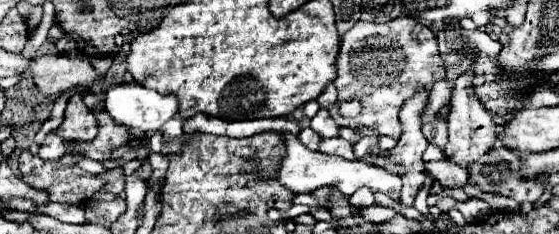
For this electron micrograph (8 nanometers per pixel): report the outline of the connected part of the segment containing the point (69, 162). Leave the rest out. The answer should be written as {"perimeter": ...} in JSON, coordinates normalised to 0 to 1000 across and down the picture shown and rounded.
{"perimeter":[[[41,645],[34,671],[34,731],[41,774],[48,774],[52,791],[59,791],[63,808],[81,808],[88,825],[91,859],[102,859],[116,876],[148,872],[161,846],[184,782],[174,774],[163,739],[145,731],[134,688],[141,679],[141,662],[131,662],[127,645],[120,645],[106,688],[77,688],[66,662],[55,662],[52,645]]]}

